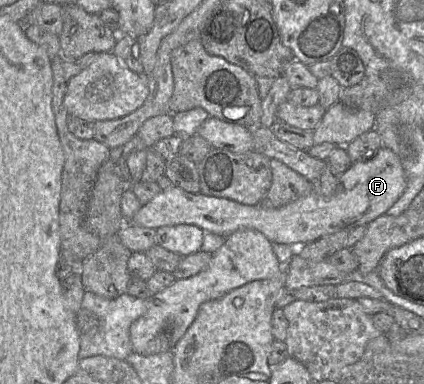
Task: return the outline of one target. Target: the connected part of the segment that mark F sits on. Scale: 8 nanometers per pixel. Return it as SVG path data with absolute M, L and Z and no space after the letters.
M386 147L380 148L372 157L353 162L353 164L338 177L338 185L330 196L318 194L315 190L278 208L266 208L260 204L246 205L227 198L190 193L182 188L171 186L162 189L149 202L143 204L130 222L147 227L158 228L167 225L193 224L204 232L215 233L224 237L240 229L253 229L264 234L272 243L301 246L322 236L340 230L352 230L359 225L367 225L375 218L385 215L394 205L407 187L407 180L399 157Z

